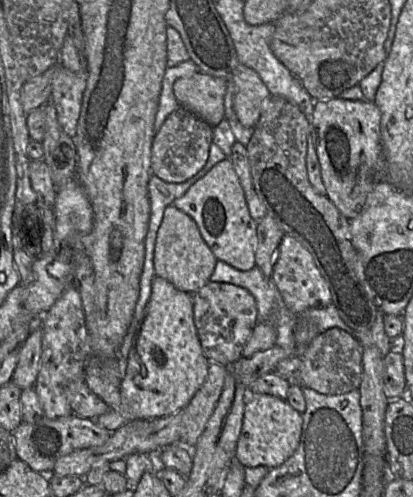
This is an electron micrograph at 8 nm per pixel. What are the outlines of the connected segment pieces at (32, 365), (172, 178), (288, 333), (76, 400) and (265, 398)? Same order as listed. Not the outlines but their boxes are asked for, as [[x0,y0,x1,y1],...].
[[12,328,42,390],[152,106,214,183],[210,260,304,355],[66,380,110,420],[235,394,303,468]]

